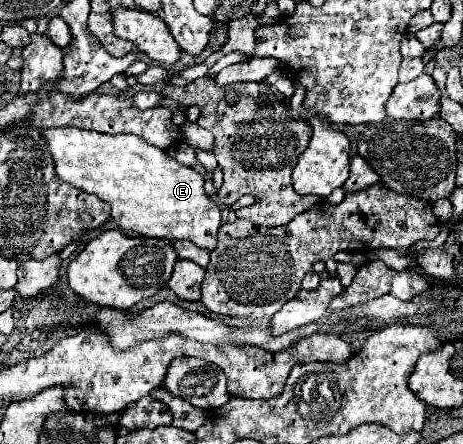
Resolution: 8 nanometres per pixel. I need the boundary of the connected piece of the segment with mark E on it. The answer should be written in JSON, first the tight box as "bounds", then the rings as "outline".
{"bounds":[41,127,221,249],"outline":[[[55,127],[47,129],[41,135],[47,139],[49,153],[55,163],[55,173],[65,183],[97,195],[101,201],[111,205],[111,217],[123,227],[131,229],[145,237],[159,237],[167,241],[175,239],[189,239],[203,249],[215,249],[217,245],[217,229],[221,225],[221,209],[217,201],[205,195],[203,191],[203,177],[175,159],[171,159],[163,149],[145,143],[145,139],[137,135],[105,135],[97,131],[85,131],[79,127]]]}

